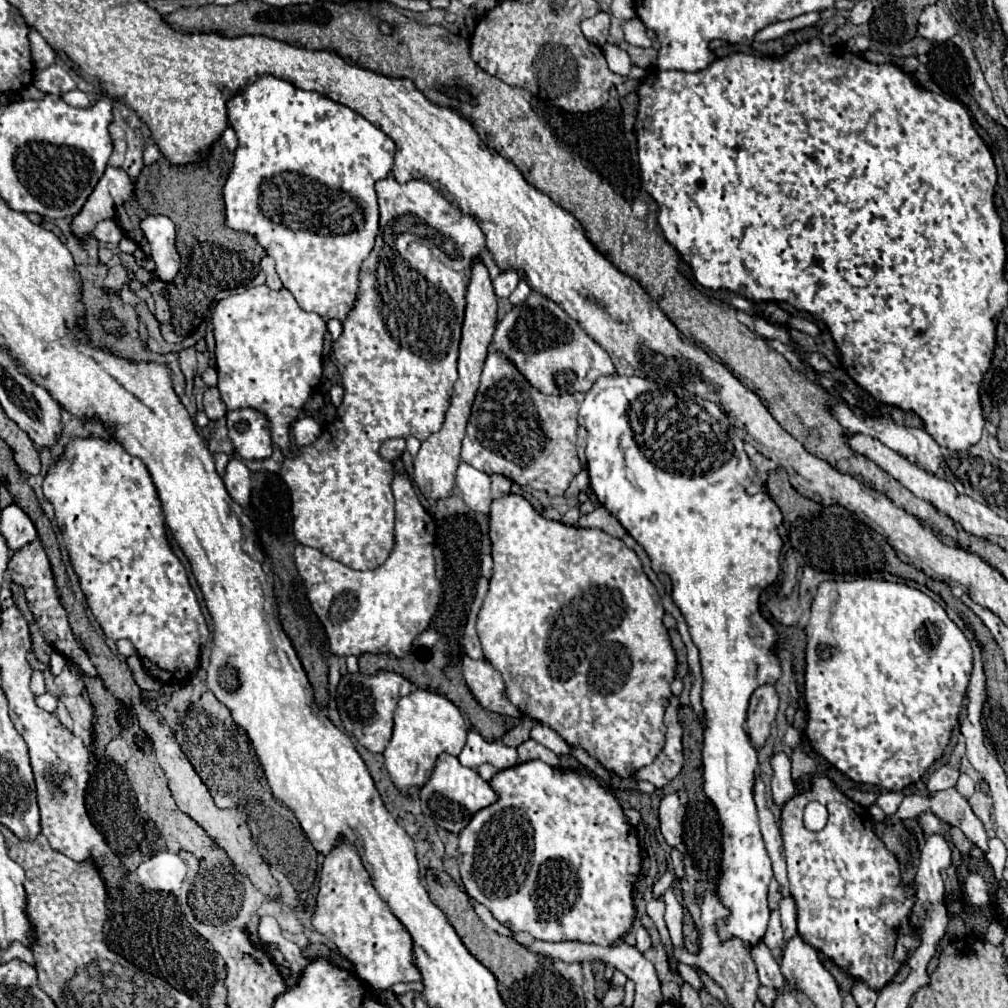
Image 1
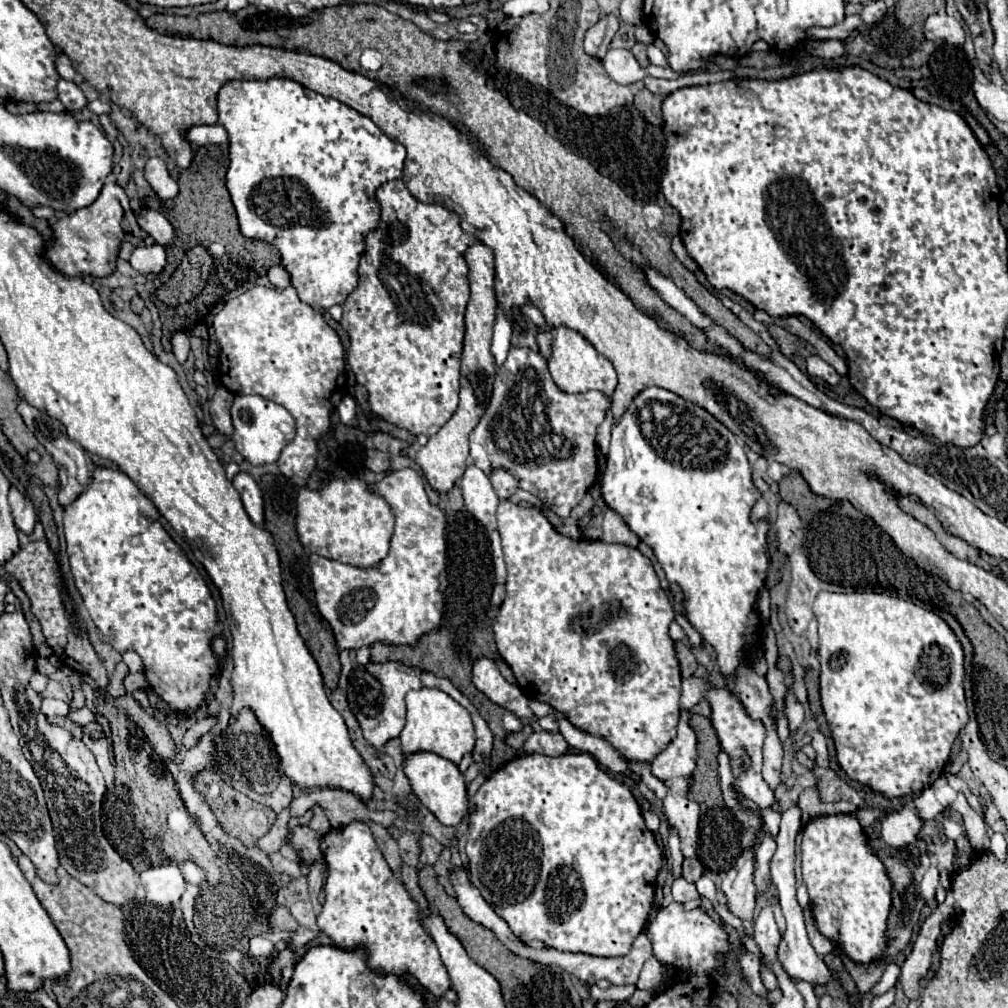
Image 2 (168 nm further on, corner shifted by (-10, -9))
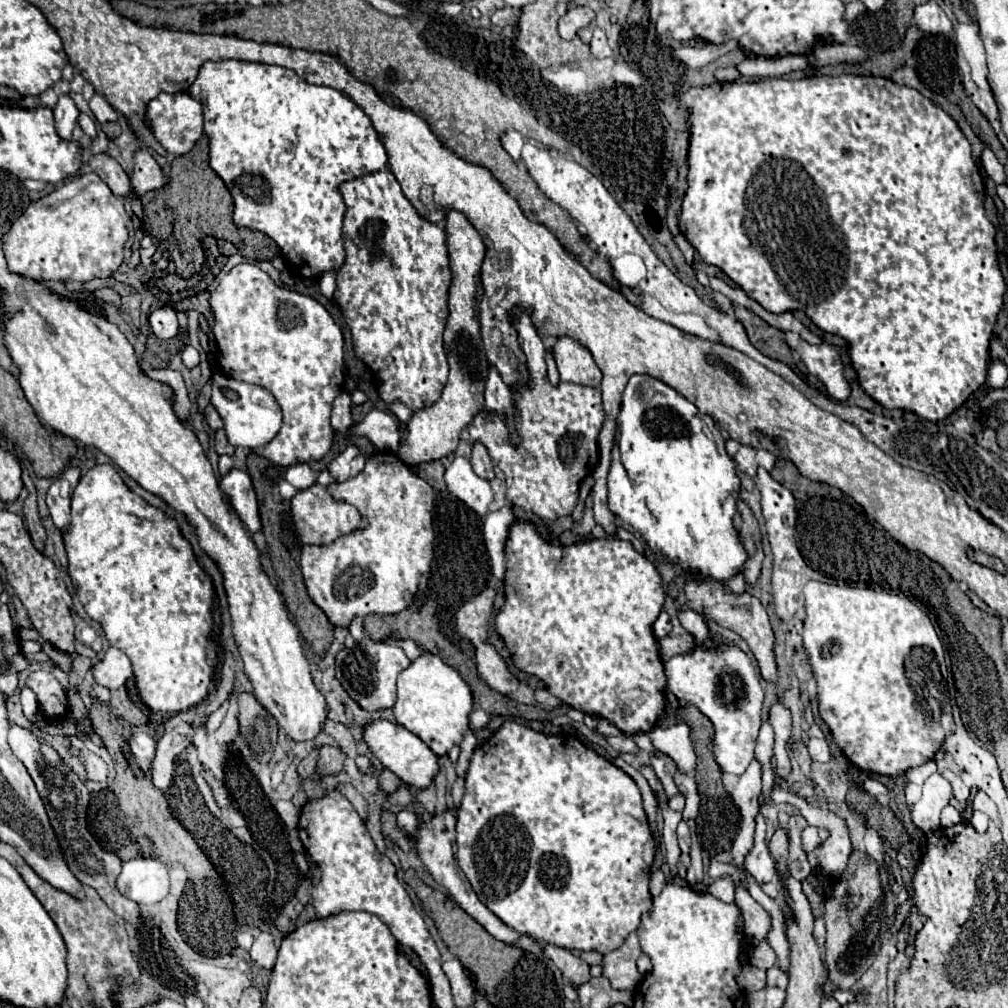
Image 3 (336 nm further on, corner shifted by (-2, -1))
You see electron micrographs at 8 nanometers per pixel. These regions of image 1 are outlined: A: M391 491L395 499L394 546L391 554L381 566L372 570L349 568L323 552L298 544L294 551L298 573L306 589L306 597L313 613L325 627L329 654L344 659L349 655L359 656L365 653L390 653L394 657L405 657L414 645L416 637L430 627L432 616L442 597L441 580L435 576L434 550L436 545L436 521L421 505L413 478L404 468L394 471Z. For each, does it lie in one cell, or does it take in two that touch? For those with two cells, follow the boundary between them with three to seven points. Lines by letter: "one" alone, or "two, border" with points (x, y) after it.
A: one

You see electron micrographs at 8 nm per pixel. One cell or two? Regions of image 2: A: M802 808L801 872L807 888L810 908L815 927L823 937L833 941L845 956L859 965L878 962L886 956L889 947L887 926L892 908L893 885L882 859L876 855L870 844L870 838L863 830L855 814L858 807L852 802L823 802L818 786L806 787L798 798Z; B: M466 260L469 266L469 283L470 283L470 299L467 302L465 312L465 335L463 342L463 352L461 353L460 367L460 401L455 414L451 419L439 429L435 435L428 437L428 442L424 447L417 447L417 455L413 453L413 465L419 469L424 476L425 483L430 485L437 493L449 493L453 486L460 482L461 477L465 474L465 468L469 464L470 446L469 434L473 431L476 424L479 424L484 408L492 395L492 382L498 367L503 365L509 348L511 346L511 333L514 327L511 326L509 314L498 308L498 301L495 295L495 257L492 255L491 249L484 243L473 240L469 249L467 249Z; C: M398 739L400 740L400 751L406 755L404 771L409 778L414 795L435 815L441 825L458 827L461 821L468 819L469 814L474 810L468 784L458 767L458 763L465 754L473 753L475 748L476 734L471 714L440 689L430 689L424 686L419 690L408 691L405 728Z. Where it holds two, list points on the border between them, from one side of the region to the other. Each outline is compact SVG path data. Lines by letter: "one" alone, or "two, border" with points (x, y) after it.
A: two, border (854, 815), (845, 812), (820, 814), (813, 816), (802, 826)
B: two, border (498, 308), (495, 314), (490, 344), (490, 353), (498, 366)
C: two, border (406, 756), (414, 752), (427, 750), (448, 758), (457, 764)

